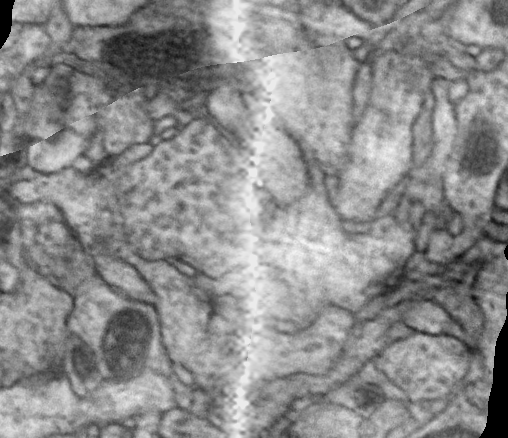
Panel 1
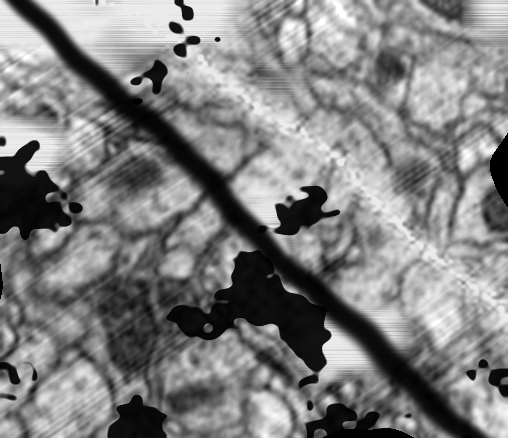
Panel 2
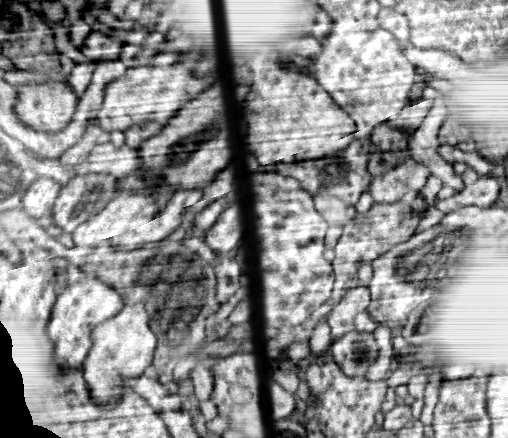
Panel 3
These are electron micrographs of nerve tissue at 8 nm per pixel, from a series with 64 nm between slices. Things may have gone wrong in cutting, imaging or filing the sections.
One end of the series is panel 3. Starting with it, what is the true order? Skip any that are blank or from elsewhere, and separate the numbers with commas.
3, 1, 2

